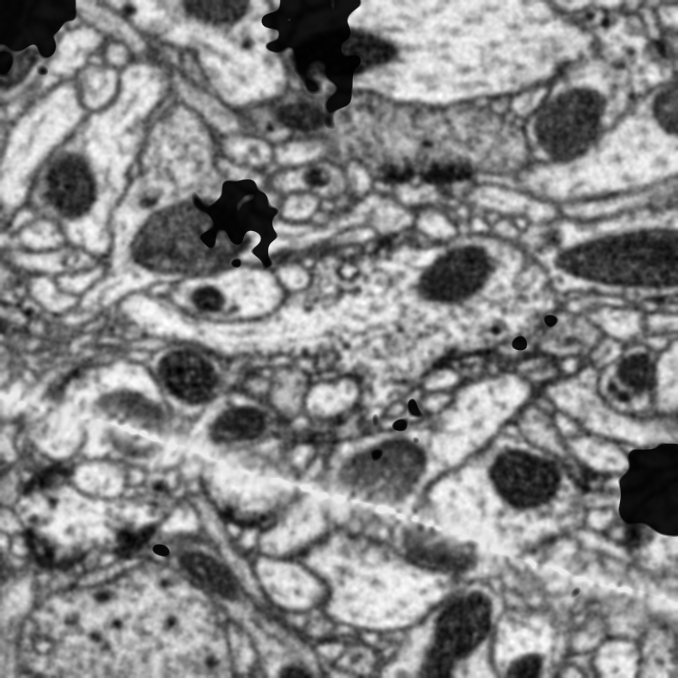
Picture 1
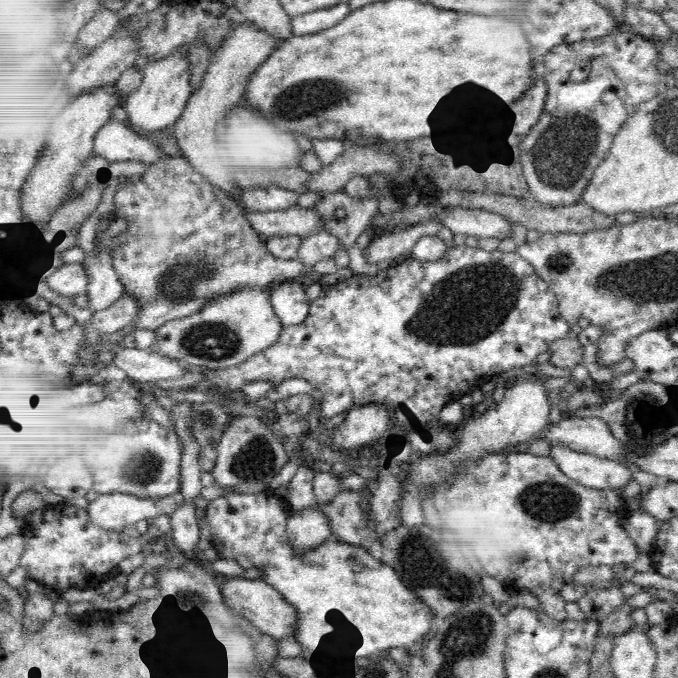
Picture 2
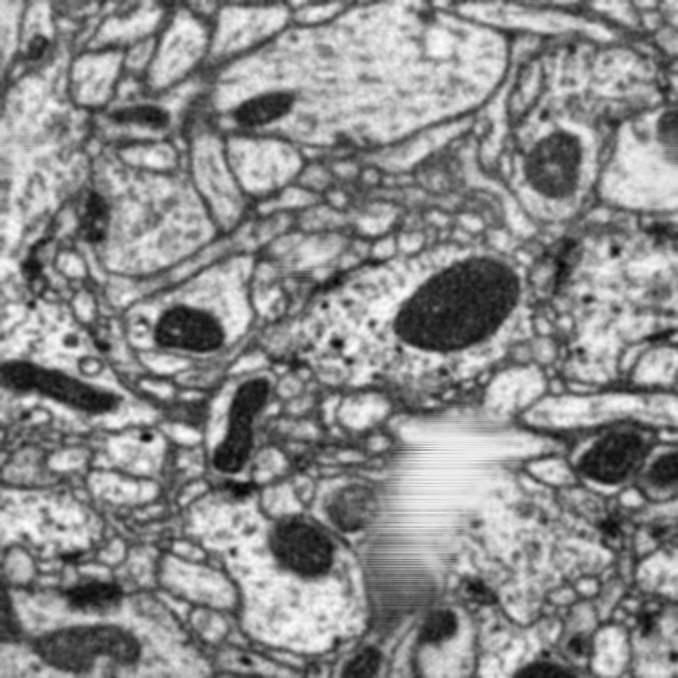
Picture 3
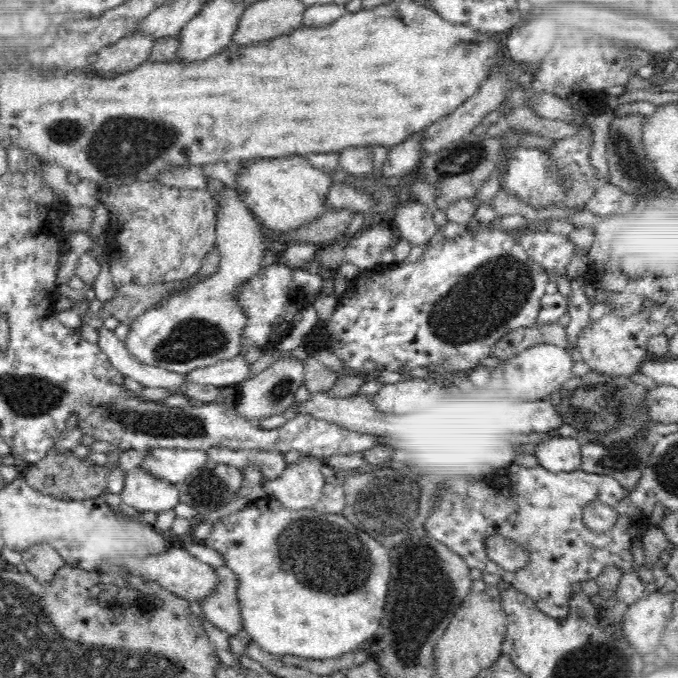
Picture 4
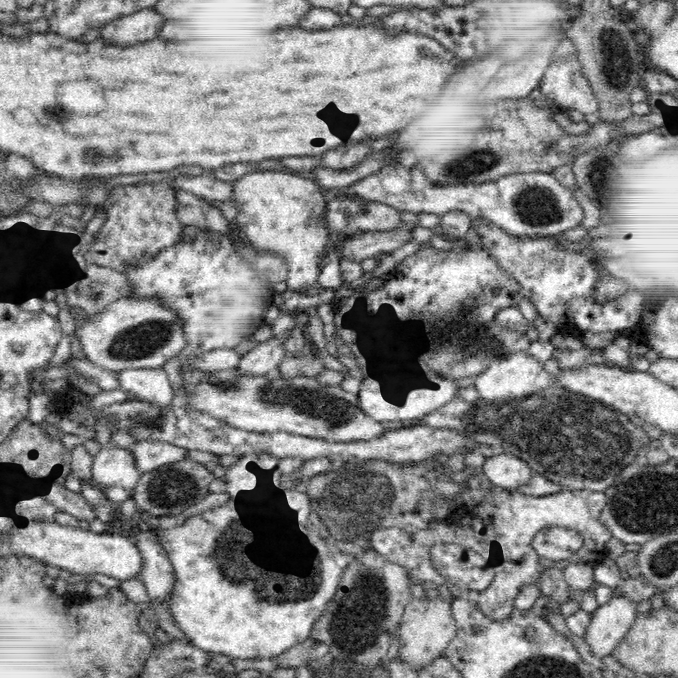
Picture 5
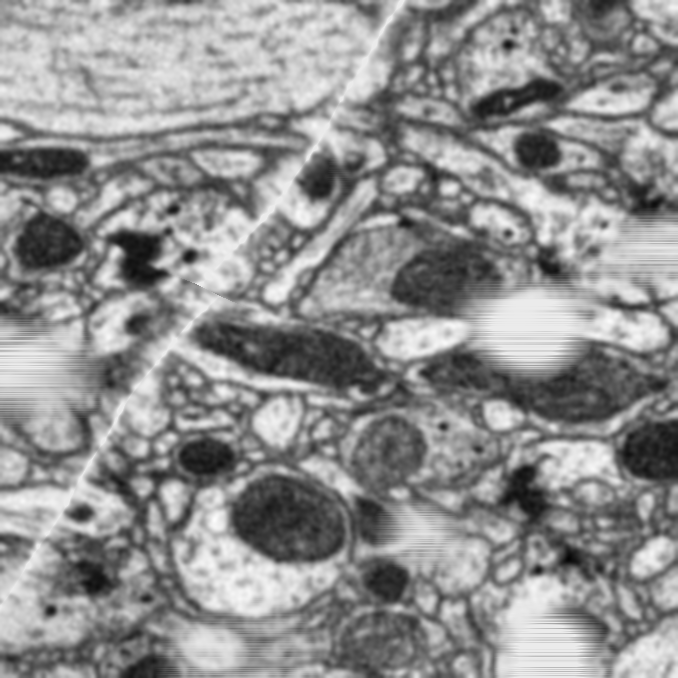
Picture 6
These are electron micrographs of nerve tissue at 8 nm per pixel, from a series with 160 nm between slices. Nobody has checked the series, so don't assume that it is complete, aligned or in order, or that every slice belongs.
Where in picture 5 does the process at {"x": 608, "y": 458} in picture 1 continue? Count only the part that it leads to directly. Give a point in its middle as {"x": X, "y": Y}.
{"x": 505, "y": 471}

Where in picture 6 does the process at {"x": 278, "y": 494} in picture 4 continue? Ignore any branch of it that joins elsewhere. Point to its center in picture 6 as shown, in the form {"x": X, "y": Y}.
{"x": 276, "y": 421}

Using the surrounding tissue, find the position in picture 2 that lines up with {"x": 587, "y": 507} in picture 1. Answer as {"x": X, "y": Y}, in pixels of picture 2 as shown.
{"x": 603, "y": 530}

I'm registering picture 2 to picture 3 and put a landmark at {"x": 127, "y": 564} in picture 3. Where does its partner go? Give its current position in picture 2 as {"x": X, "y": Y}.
{"x": 154, "y": 576}

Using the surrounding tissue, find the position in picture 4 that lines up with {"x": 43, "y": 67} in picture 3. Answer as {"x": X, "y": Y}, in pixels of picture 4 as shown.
{"x": 48, "y": 83}

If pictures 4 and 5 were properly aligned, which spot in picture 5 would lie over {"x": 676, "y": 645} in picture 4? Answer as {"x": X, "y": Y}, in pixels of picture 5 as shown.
{"x": 620, "y": 672}

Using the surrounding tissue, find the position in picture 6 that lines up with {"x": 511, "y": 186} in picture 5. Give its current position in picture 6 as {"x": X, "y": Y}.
{"x": 506, "y": 131}

